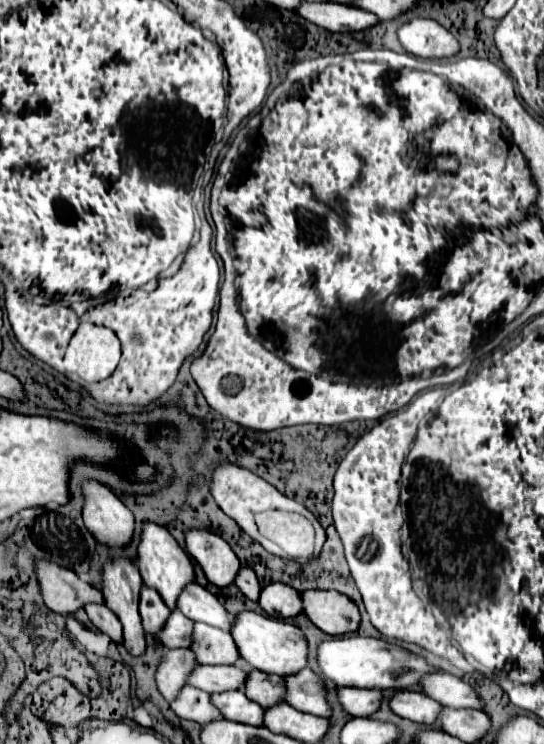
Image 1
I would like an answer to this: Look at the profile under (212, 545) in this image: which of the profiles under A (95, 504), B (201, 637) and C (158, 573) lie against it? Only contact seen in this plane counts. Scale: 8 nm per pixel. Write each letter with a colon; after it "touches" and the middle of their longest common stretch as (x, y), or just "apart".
A: apart
B: apart
C: touches (188, 554)

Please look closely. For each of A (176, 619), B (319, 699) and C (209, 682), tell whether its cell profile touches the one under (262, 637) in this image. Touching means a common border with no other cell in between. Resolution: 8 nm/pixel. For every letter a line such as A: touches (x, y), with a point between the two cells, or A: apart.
A: apart
B: touches (293, 673)
C: touches (247, 663)

